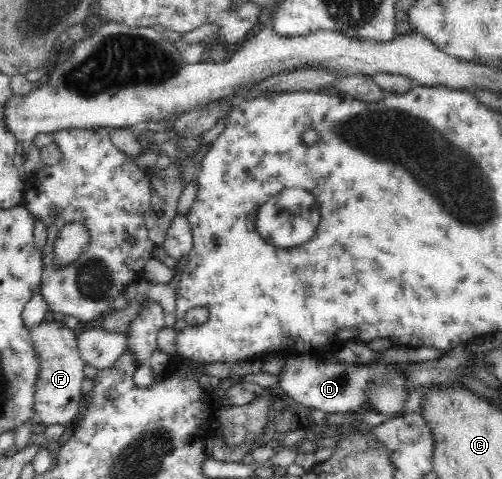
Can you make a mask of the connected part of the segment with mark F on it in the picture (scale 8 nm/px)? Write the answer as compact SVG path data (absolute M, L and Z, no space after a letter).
M53 320L51 323L43 321L37 325L37 328L30 329L31 338L34 342L35 352L39 361L40 373L36 384L36 395L34 398L34 411L37 423L41 427L54 424L69 424L75 414L77 414L77 404L83 397L81 393L81 384L85 380L84 362L78 353L76 336L73 330L69 329L63 323Z

